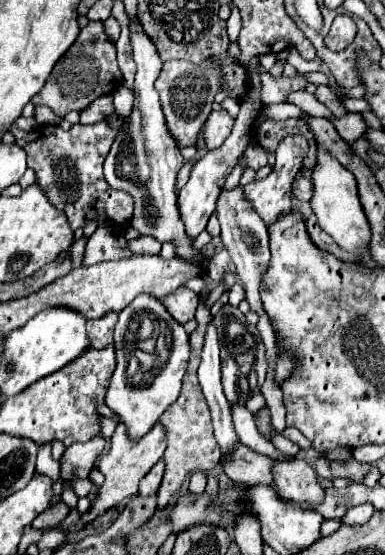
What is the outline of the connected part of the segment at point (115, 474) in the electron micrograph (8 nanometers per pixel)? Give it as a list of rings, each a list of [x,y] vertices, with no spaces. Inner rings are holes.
[[[160,421],[144,435],[140,437],[138,441],[132,441],[128,437],[128,429],[124,423],[120,423],[112,435],[112,441],[110,441],[110,449],[100,457],[100,463],[98,463],[98,469],[104,473],[104,483],[98,491],[98,501],[92,503],[92,511],[82,515],[82,521],[76,525],[76,529],[80,529],[82,525],[94,521],[98,515],[102,515],[104,511],[116,507],[120,501],[124,501],[126,497],[130,495],[136,495],[138,493],[138,483],[140,479],[152,469],[152,465],[156,465],[164,451],[166,451],[166,443],[168,443],[168,437],[166,437],[166,429],[160,427]]]

